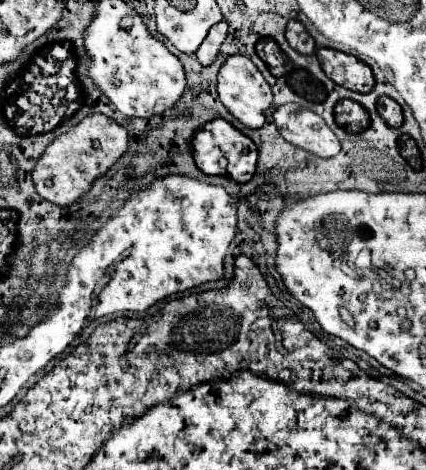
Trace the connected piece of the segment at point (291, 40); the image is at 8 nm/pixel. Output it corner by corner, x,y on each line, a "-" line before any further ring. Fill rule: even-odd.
291,19
287,23
287,31
285,31
285,37
287,37
287,43
299,51
299,53
315,53
315,41
311,39
311,35
305,31
305,27
301,25
301,21
297,19

